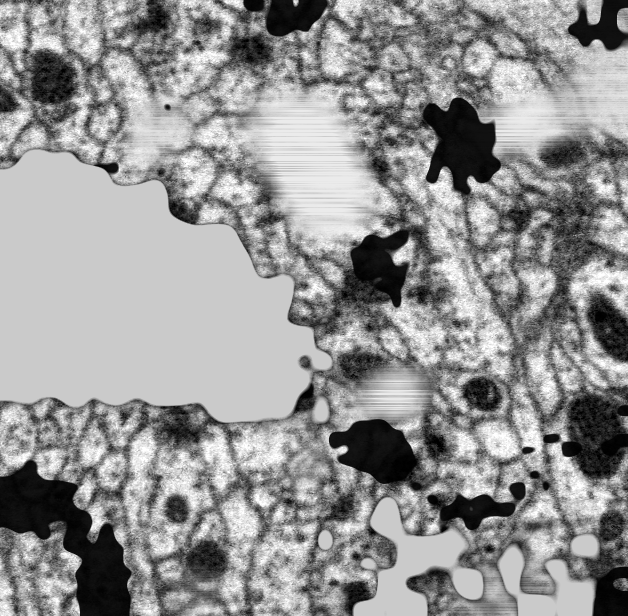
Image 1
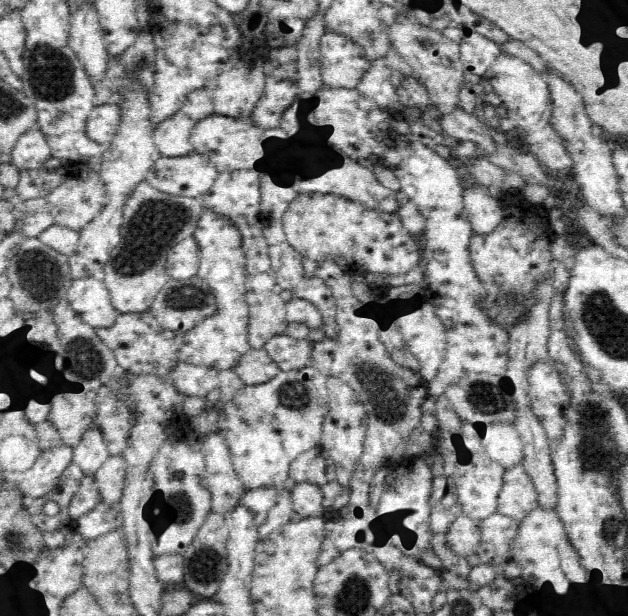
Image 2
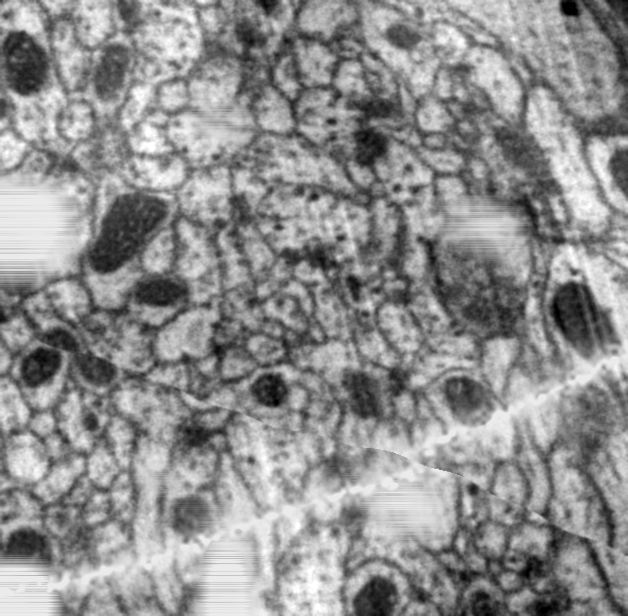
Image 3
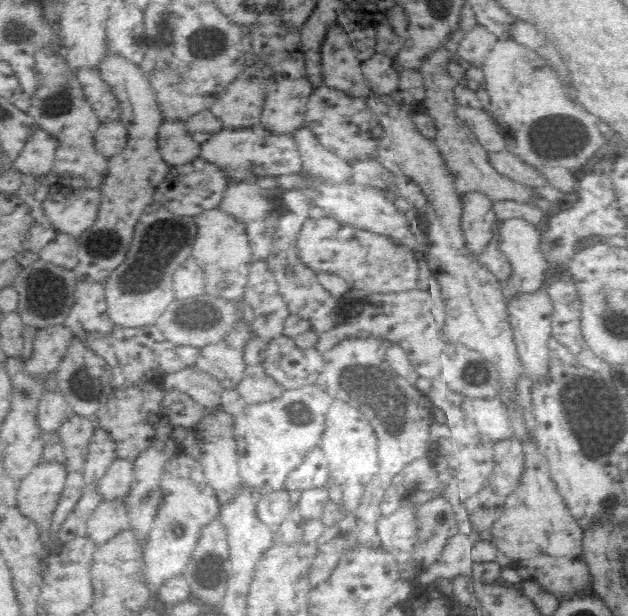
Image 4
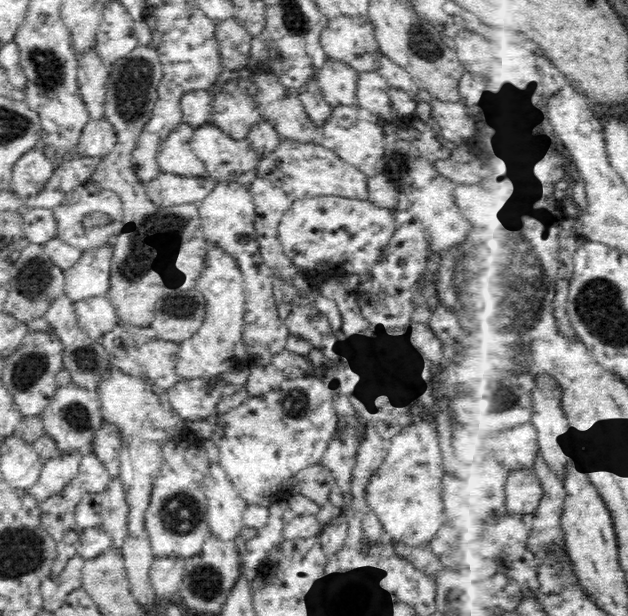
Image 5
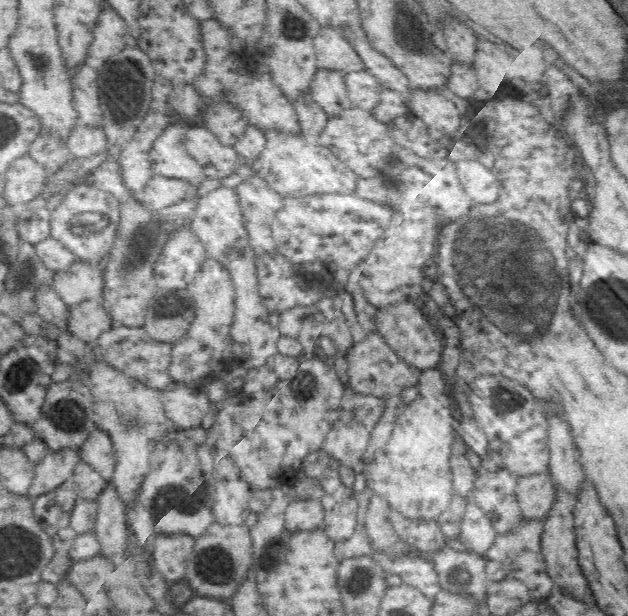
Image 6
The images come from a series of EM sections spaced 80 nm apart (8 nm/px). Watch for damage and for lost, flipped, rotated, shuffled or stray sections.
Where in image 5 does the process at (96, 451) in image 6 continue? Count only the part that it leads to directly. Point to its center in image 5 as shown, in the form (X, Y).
(107, 443)

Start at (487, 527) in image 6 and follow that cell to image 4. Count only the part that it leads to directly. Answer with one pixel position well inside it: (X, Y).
(460, 557)

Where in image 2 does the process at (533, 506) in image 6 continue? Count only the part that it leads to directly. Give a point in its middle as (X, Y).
(518, 498)

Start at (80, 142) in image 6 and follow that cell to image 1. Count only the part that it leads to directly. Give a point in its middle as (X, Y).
(105, 120)

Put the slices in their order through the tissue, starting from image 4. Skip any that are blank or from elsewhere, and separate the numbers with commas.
4, 1, 2, 3, 5, 6

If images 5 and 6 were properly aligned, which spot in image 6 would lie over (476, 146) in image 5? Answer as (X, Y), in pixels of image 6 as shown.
(481, 127)

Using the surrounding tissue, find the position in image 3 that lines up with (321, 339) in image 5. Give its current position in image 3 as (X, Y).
(297, 324)

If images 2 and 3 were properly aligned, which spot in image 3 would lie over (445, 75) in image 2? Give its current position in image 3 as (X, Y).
(421, 70)

